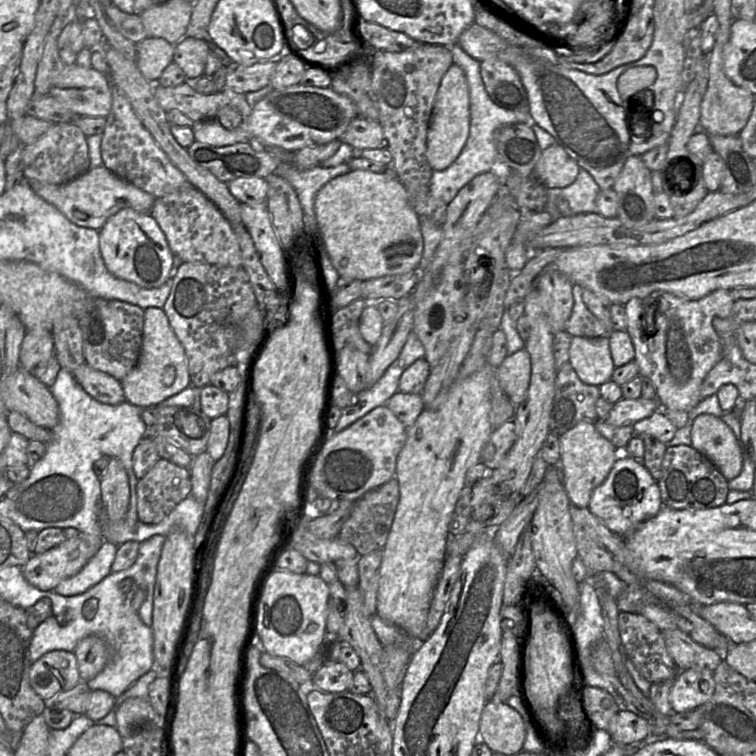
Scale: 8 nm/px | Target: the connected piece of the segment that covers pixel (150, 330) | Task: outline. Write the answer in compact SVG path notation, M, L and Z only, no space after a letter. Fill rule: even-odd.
M162 308L144 309L142 343L136 366L120 381L125 400L145 408L155 407L190 385L184 348Z

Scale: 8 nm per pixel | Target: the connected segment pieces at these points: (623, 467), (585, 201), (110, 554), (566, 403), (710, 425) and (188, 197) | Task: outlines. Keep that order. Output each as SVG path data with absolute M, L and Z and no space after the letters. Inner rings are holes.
M622 454L603 483L594 489L588 505L588 509L606 528L624 537L656 516L662 507L659 486L642 461Z
M580 169L576 180L571 185L547 189L547 203L544 209L549 211L552 222L560 217L595 213L596 198L599 191L600 188L593 177L586 170ZM558 198L567 201L570 210L569 215L559 212L556 203Z
M103 541L97 553L74 576L60 582L54 592L62 596L79 595L98 584L111 573L118 545Z
M570 363L556 373L555 395L550 416L550 431L558 437L582 421L597 420L598 386L583 383Z
M705 413L697 416L691 440L691 446L707 457L728 481L740 474L745 457L743 447L720 417Z
M191 184L155 199L150 211L174 255L174 267L182 262L202 262L219 266L242 266L238 239L220 210Z

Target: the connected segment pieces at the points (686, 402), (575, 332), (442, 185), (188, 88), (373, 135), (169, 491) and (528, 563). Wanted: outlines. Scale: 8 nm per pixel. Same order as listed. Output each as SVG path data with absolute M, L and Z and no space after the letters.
M717 289L698 300L655 292L645 298L632 298L624 305L638 376L651 380L661 410L690 411L701 401L702 382L722 353L712 322L715 317L729 317L734 302L729 290Z
M578 285L572 286L573 308L564 331L573 336L587 338L608 335L604 325L588 310L582 300L582 289Z
M455 43L445 46L452 54L453 64L458 65L465 73L470 99L470 129L467 141L457 159L446 169L434 171L430 180L432 196L449 204L459 190L478 174L489 172L497 157L494 133L500 126L525 123L534 124L530 112L513 111L495 104L488 95L480 74L480 61L467 54L462 47Z
M186 80L175 87L164 87L153 83L153 93L166 113L177 109L194 122L216 118L218 112L225 106L237 109L242 119L247 118L251 113L245 93L235 92L227 87L206 95L195 89L193 81Z
M356 116L350 122L339 140L360 150L388 147L387 139L379 122L360 116Z
M159 459L136 486L139 520L145 524L161 522L191 489L189 468Z
M528 526L520 535L512 556L508 559L503 605L518 605L525 583L536 575L536 566L531 545L531 530Z

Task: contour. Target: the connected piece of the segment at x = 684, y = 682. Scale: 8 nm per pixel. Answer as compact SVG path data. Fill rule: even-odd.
M690 668L679 671L669 693L669 702L674 713L690 711L708 702L714 691L714 672Z

